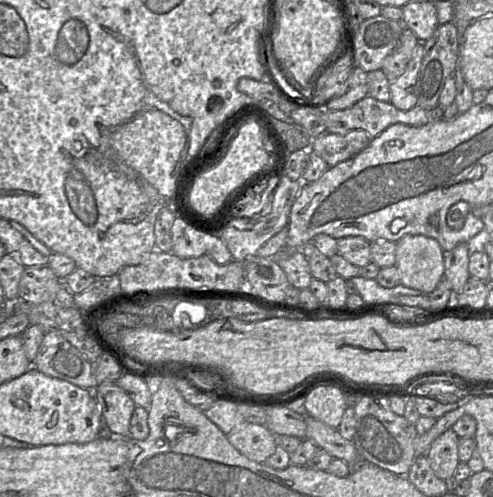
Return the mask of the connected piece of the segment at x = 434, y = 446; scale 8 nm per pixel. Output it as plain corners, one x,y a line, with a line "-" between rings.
450,428
431,444
427,459
434,474
444,481
453,475
459,461
457,434

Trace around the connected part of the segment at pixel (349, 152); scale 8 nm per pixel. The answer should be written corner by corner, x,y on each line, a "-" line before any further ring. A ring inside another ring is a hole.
351,130
344,135
325,132
311,140
309,150
333,167
360,153
371,139
364,130

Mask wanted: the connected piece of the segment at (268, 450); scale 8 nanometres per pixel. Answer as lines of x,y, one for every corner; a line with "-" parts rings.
243,423
227,435
229,443
242,455
263,463
276,450
276,436
265,426

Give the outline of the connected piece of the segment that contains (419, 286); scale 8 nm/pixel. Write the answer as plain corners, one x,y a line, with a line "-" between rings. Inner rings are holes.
405,235
396,242
395,267
400,284
429,295
444,277
444,250
439,242
424,235

